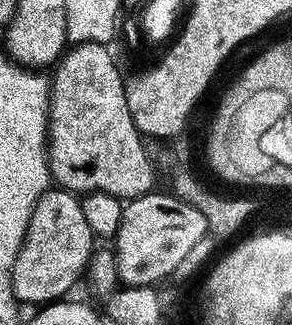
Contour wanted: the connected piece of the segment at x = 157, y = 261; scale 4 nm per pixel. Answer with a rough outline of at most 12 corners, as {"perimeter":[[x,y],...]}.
{"perimeter":[[175,196],[125,205],[115,238],[130,286],[175,278],[209,220]]}

